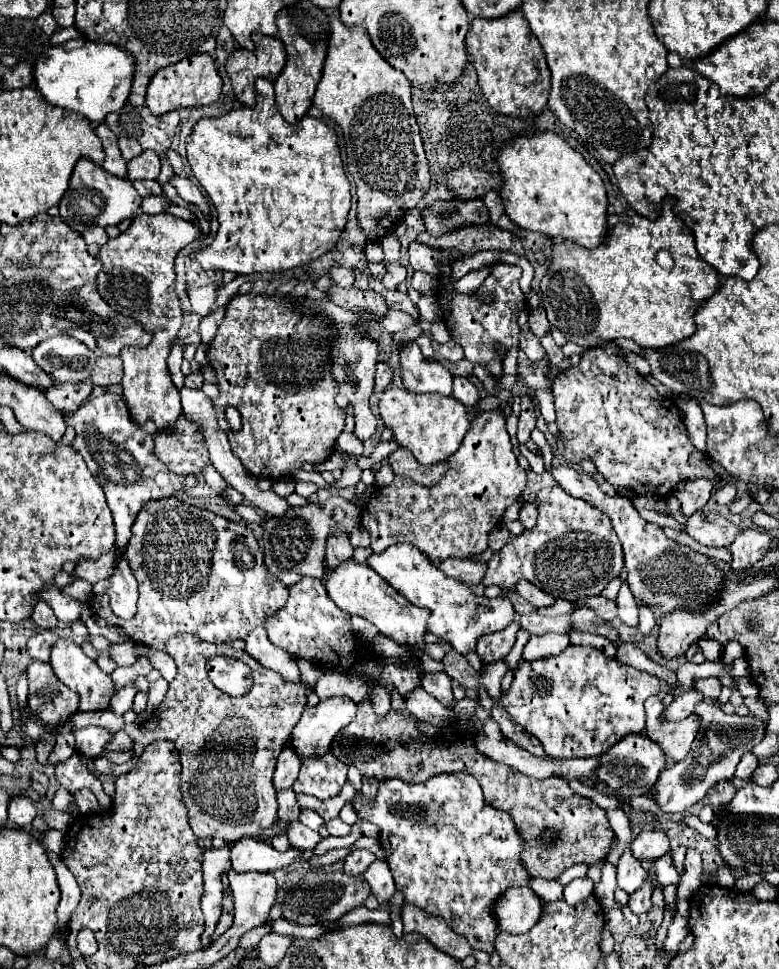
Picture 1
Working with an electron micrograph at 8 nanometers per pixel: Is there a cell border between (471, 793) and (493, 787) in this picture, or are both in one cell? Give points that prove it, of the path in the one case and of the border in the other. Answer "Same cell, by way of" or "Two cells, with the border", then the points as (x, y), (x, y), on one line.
Two cells, with the border (436, 776), (452, 772), (471, 774), (482, 787), (486, 802), (490, 806), (494, 806), (494, 808), (508, 812), (514, 821)

